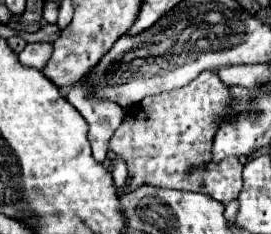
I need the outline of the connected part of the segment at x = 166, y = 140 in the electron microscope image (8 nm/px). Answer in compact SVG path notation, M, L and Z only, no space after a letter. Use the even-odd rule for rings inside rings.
M203 71L189 85L175 89L171 93L145 97L133 111L129 111L121 127L109 141L113 153L127 163L131 177L129 189L153 185L195 191L205 193L215 201L221 201L223 205L237 199L241 193L241 181L235 179L235 183L229 183L229 177L233 177L233 173L236 172L242 173L243 165L235 156L215 163L211 155L213 137L219 129L219 119L231 105L229 97L229 87L221 83L221 79L217 79L213 71ZM221 181L225 185L209 185Z

